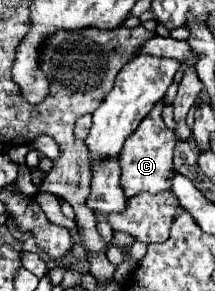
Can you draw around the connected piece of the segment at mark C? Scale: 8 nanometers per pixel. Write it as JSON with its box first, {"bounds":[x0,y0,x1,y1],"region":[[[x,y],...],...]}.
{"bounds":[120,103,176,197],"region":[[[156,103],[156,107],[146,115],[146,119],[138,125],[138,129],[126,139],[124,149],[120,153],[120,165],[122,165],[122,189],[126,197],[138,195],[140,191],[148,193],[160,193],[170,189],[170,177],[172,177],[172,149],[174,149],[176,135],[170,131],[162,121],[162,103]]]}

